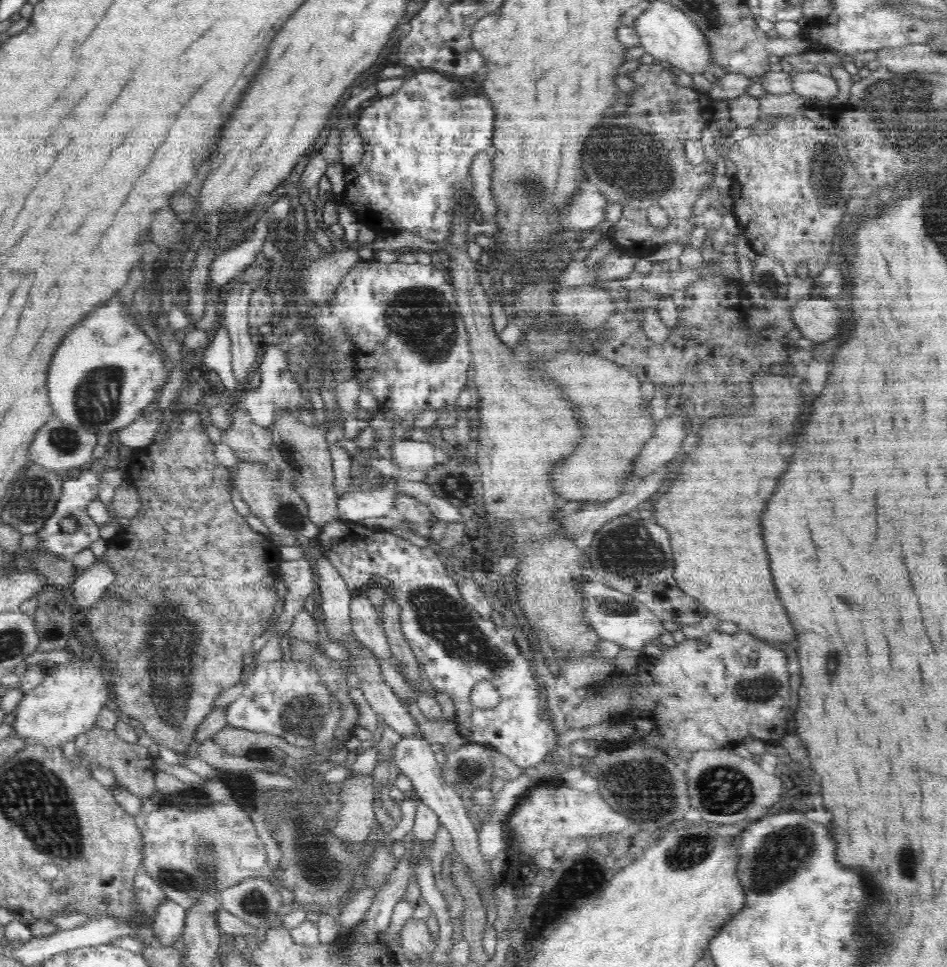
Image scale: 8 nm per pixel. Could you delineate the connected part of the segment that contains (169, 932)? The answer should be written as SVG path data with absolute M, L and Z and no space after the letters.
M164 899L155 910L153 930L160 947L170 948L183 938L187 909L172 899Z

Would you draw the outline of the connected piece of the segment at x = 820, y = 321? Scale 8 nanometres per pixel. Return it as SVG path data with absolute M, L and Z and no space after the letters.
M806 298L792 306L792 321L802 338L814 342L824 342L834 336L842 326L842 310L834 302L822 298Z

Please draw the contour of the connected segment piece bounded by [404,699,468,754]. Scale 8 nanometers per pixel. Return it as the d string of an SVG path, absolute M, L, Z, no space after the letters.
M410 699L404 701L404 704L407 705L409 713L415 722L417 722L421 736L429 743L440 745L443 754L448 754L455 748L468 744L466 739L462 738L458 732L458 727L454 720L440 721L428 719L428 717L424 716L424 713L420 711L420 707L416 705L416 702L416 699Z

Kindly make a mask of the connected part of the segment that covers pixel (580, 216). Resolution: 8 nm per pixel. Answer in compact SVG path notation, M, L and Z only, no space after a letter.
M584 188L584 194L576 198L576 206L568 210L568 226L572 230L586 230L604 220L604 208L608 206L606 195Z

